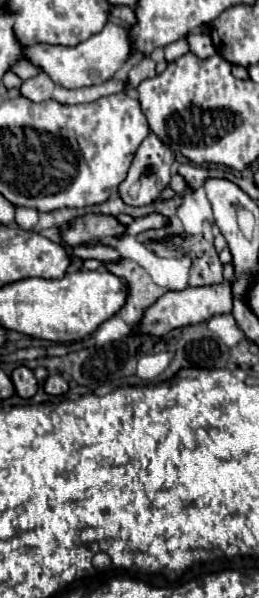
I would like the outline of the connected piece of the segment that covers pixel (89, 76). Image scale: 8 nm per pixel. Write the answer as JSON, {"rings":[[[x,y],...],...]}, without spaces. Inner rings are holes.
{"rings":[[[108,21],[104,29],[90,39],[74,45],[74,47],[62,47],[62,45],[32,45],[24,47],[22,55],[26,61],[30,61],[34,67],[40,67],[48,77],[66,89],[78,89],[88,85],[98,85],[108,81],[128,59],[130,59],[130,45],[128,45],[128,33],[126,27],[114,25]]]}

